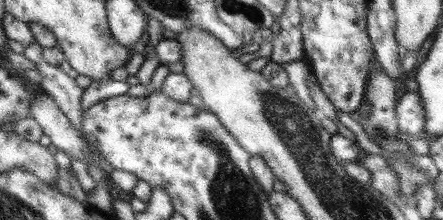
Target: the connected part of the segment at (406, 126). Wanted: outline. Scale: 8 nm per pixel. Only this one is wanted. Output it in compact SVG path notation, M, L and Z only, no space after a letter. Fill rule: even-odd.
M419 92L405 93L397 103L395 115L399 131L413 136L423 134L425 110Z

